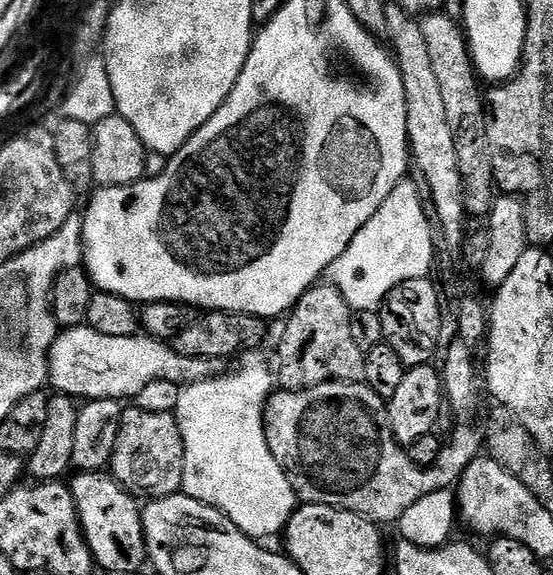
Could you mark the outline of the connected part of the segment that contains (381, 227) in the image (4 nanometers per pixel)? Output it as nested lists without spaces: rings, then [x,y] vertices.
[[[404,179],[401,183],[397,183],[397,187],[393,187],[393,191],[389,195],[389,199],[385,199],[385,203],[381,203],[381,207],[377,211],[377,215],[373,215],[373,219],[369,219],[369,223],[365,223],[365,227],[361,227],[361,231],[357,231],[357,235],[349,243],[349,247],[345,247],[345,251],[343,252],[343,254],[338,259],[336,259],[336,261],[334,261],[332,263],[330,270],[329,270],[329,277],[331,276],[331,278],[329,278],[330,284],[335,287],[336,291],[338,291],[340,293],[340,295],[342,295],[344,297],[344,301],[351,311],[354,311],[356,313],[374,313],[374,312],[376,312],[376,310],[378,310],[380,308],[380,306],[382,306],[382,303],[385,300],[385,298],[389,295],[389,291],[393,291],[393,287],[397,287],[398,285],[400,285],[401,283],[405,283],[409,279],[417,279],[418,277],[427,277],[428,273],[432,269],[432,265],[434,265],[434,263],[436,263],[437,251],[435,251],[435,241],[433,238],[431,238],[431,225],[432,225],[432,229],[433,229],[433,223],[432,223],[432,220],[430,223],[430,221],[427,219],[427,213],[425,210],[423,210],[423,201],[421,198],[419,198],[420,186],[418,184],[416,184],[416,185],[417,186],[415,186],[414,183],[411,182],[411,179]]]

